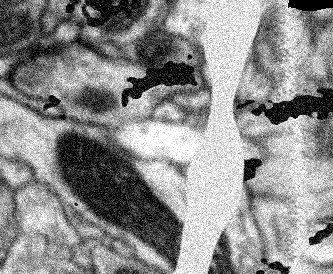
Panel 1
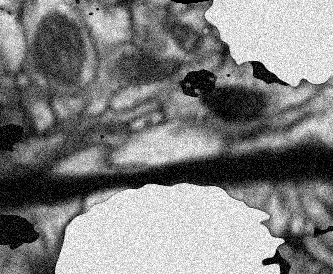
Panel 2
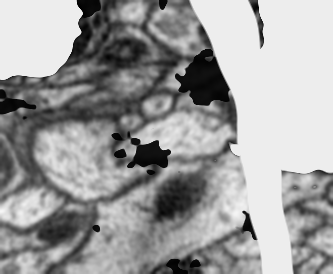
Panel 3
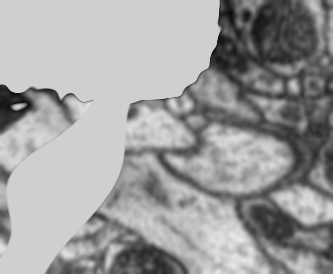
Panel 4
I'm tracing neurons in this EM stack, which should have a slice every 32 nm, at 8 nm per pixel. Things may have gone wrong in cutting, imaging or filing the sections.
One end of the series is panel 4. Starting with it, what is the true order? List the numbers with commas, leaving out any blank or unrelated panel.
4, 3, 2, 1

